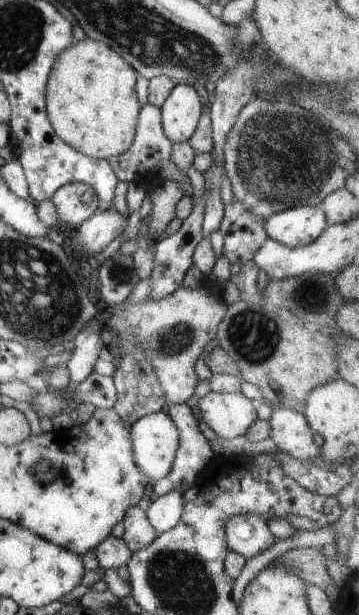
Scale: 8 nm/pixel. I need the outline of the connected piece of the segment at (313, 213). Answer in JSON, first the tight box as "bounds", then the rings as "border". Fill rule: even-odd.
{"bounds":[264,206,328,248],"border":[[[300,206],[272,214],[264,230],[269,239],[296,248],[314,242],[328,226],[320,207]]]}

